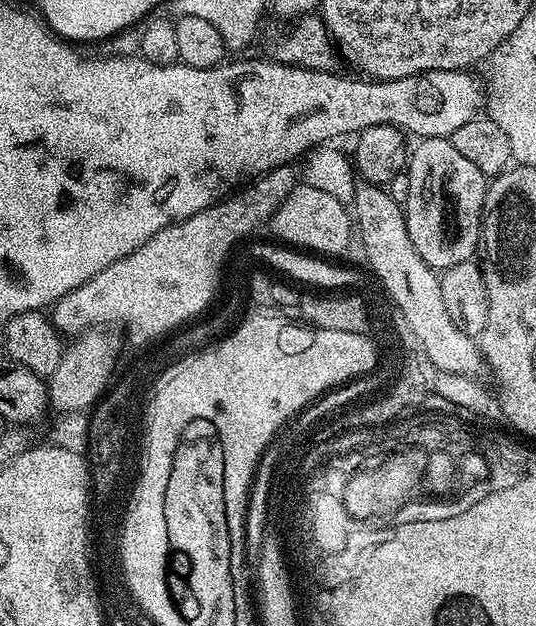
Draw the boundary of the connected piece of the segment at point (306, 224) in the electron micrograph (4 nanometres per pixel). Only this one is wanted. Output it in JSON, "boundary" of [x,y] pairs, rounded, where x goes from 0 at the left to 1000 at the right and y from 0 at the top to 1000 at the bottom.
{"boundary":[[[571,294],[552,296],[547,307],[528,321],[506,343],[502,363],[515,374],[522,388],[588,409],[610,409],[616,399],[631,395],[640,399],[655,387],[659,348],[649,331],[623,313],[599,307],[599,300],[584,300]]]}

